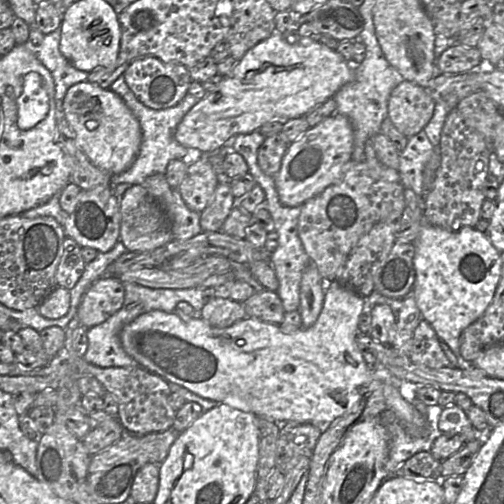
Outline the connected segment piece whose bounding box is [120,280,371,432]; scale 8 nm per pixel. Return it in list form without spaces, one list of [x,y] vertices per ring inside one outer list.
[[[335,280],[331,282],[329,289],[325,294],[323,308],[316,322],[309,328],[301,327],[289,334],[284,334],[277,324],[248,316],[229,327],[216,328],[210,326],[200,317],[182,319],[174,312],[167,313],[160,310],[152,310],[138,316],[132,322],[125,325],[120,332],[120,340],[125,352],[131,356],[140,367],[162,377],[169,383],[174,383],[186,388],[202,398],[213,400],[218,403],[224,403],[233,408],[244,412],[251,412],[257,417],[263,417],[274,422],[311,423],[319,427],[321,432],[323,432],[336,418],[353,413],[356,404],[361,400],[368,388],[371,368],[365,362],[356,344],[356,336],[361,333],[358,323],[363,307],[363,296]]]

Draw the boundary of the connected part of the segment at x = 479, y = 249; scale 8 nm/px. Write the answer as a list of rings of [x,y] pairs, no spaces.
[[[422,222],[415,242],[414,267],[416,277],[412,288],[417,306],[423,319],[430,323],[441,341],[444,341],[457,357],[457,367],[467,369],[473,363],[465,361],[460,354],[460,337],[463,331],[479,319],[492,302],[501,278],[501,253],[474,227],[464,226],[457,231]]]

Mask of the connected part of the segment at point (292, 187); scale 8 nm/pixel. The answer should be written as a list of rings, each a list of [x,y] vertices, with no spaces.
[[[335,113],[310,127],[303,136],[288,146],[280,170],[274,176],[280,202],[288,207],[301,206],[329,185],[338,182],[352,159],[353,149],[353,129],[346,116]]]

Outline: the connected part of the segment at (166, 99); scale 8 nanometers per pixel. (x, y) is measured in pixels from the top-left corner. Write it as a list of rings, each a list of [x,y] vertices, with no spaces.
[[[154,56],[135,59],[124,72],[125,81],[136,98],[152,109],[166,109],[178,104],[188,93],[192,81],[189,68],[179,63],[166,63]]]

